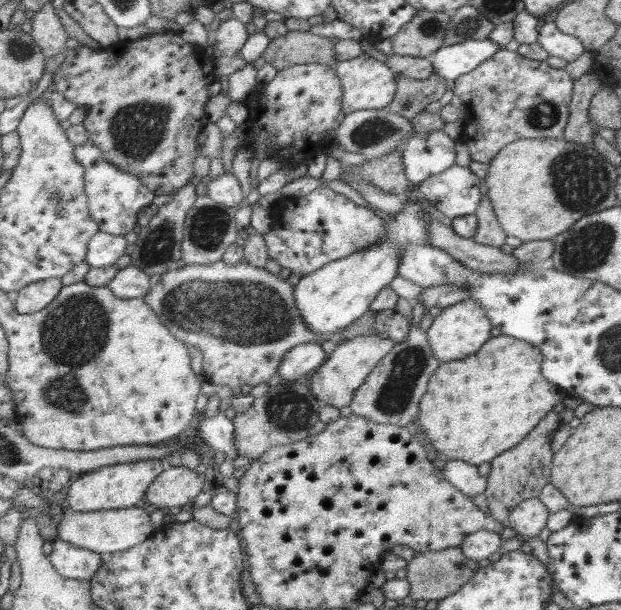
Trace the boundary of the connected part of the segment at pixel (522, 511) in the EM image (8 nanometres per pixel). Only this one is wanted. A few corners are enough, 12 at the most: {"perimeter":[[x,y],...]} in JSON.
{"perimeter":[[538,497],[517,504],[505,525],[520,537],[545,529],[547,506]]}

